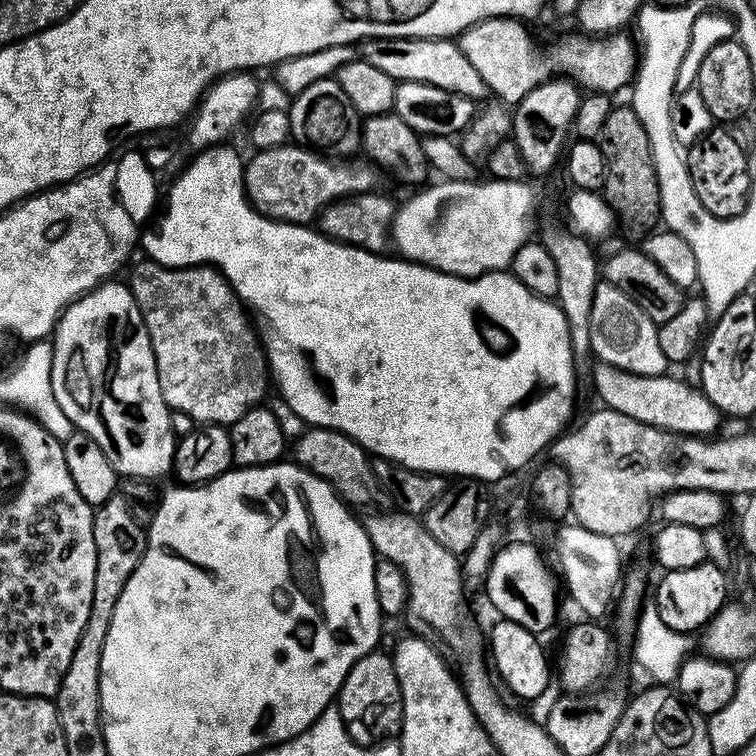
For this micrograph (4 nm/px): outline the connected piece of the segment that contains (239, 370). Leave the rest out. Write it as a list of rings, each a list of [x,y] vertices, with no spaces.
[[[147,258],[140,264],[131,265],[130,271],[132,296],[150,334],[150,346],[154,350],[154,362],[158,370],[158,386],[169,409],[190,414],[190,418],[200,426],[230,426],[238,422],[242,414],[257,407],[268,392],[270,365],[265,345],[261,337],[260,340],[256,337],[248,321],[249,313],[236,291],[229,286],[228,279],[211,266],[167,268]]]

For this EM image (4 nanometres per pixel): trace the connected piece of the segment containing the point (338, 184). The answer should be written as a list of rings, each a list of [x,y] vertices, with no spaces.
[[[292,142],[274,150],[256,152],[253,157],[244,166],[244,191],[248,194],[248,201],[260,215],[286,224],[311,225],[335,200],[359,196],[377,187],[377,169],[371,163],[348,164],[352,162],[332,159]]]

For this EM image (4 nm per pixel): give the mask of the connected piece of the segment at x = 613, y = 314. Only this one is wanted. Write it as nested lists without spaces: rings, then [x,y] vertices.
[[[607,282],[596,285],[590,306],[589,336],[591,351],[597,361],[634,375],[665,375],[669,362],[662,354],[662,346],[658,346],[657,327],[631,298],[618,290],[618,286],[610,286]]]

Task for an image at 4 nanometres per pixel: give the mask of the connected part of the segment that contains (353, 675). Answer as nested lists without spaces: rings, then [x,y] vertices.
[[[373,650],[367,652],[346,674],[344,685],[338,693],[338,707],[345,725],[352,726],[357,720],[366,731],[376,738],[384,738],[388,727],[395,725],[404,715],[398,674],[391,655],[386,651]]]

